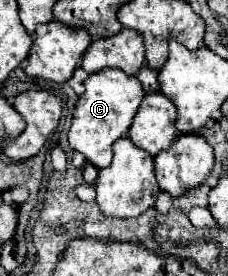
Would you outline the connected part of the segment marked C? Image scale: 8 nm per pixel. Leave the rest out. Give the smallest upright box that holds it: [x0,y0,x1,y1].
[68,68,144,168]

